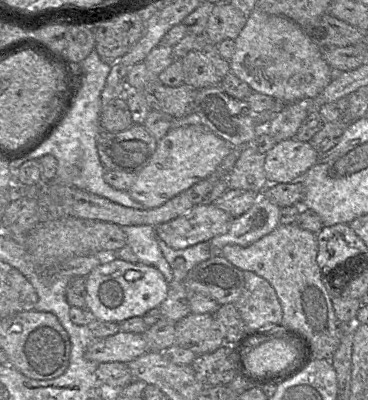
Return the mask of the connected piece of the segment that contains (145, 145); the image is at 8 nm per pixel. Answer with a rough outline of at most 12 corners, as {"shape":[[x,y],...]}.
{"shape":[[143,124],[101,129],[104,168],[138,173],[157,141]]}

